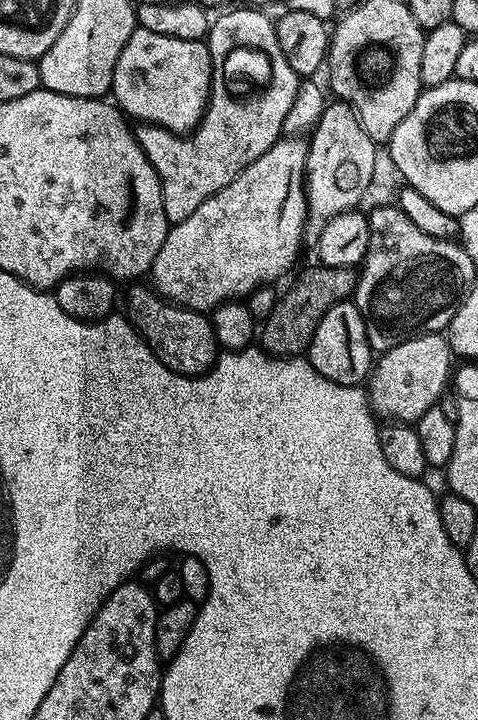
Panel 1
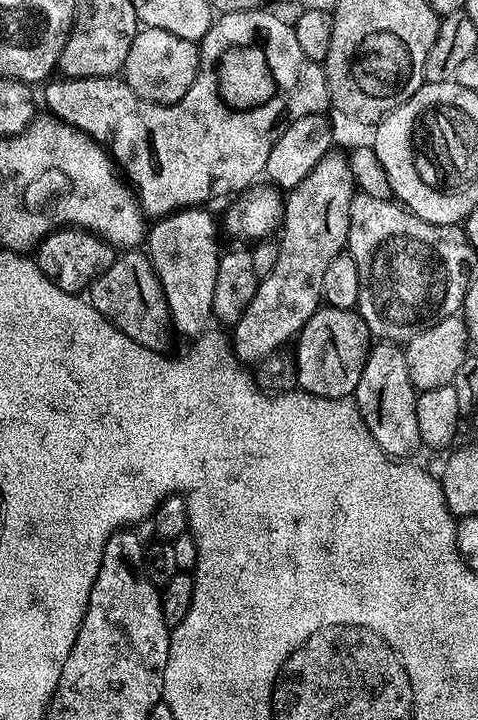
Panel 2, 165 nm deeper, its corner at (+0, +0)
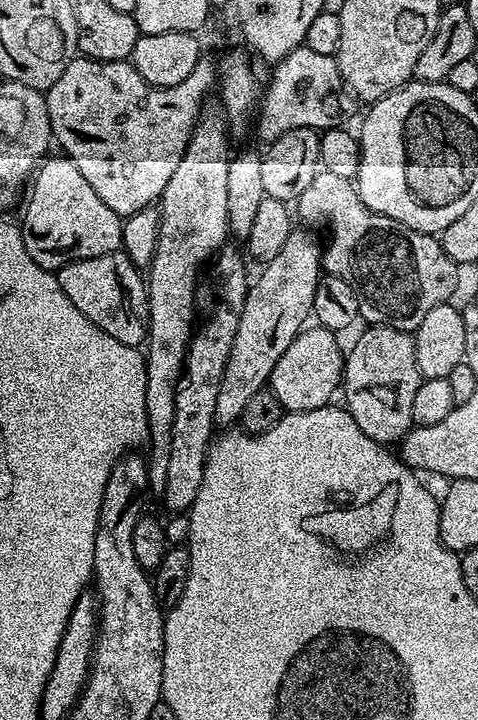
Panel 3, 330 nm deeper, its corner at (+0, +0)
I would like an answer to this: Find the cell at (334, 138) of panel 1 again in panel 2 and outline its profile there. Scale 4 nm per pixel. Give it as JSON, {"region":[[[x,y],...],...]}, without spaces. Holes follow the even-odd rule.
{"region":[[[329,151],[294,186],[284,202],[284,218],[278,232],[278,262],[274,270],[262,277],[246,314],[238,318],[231,329],[230,339],[236,356],[252,366],[277,350],[299,333],[304,323],[322,304],[322,278],[326,266],[345,251],[350,226],[350,206],[357,191],[352,178],[352,165],[347,155]]]}

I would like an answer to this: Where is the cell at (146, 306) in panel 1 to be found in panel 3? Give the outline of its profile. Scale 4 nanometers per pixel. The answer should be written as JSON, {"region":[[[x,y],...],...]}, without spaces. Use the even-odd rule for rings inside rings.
{"region":[[[124,251],[102,254],[98,258],[86,258],[70,262],[56,272],[56,280],[62,286],[62,294],[98,326],[110,338],[126,342],[126,346],[140,348],[148,338],[148,285],[146,276],[136,267]]]}

